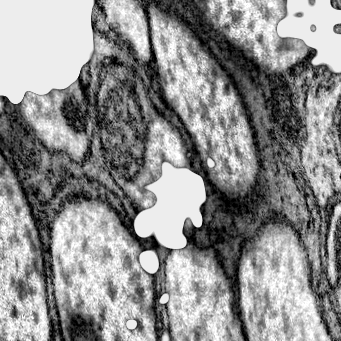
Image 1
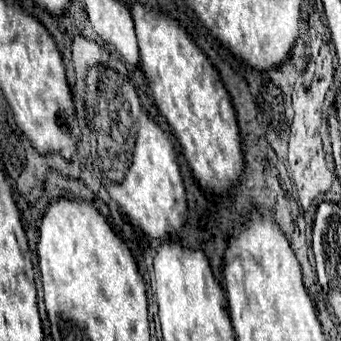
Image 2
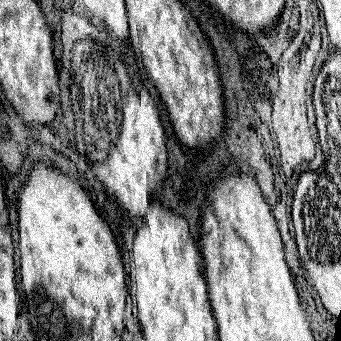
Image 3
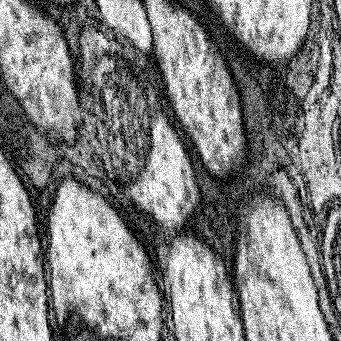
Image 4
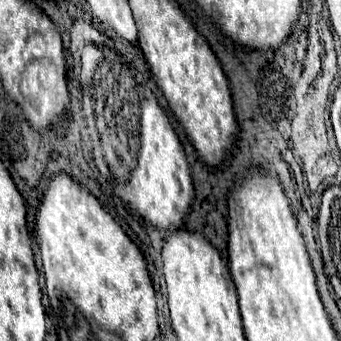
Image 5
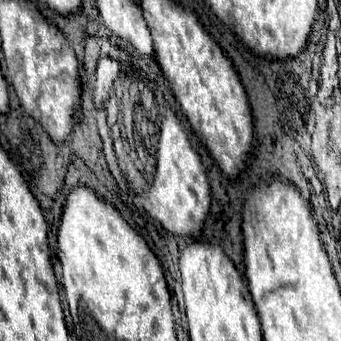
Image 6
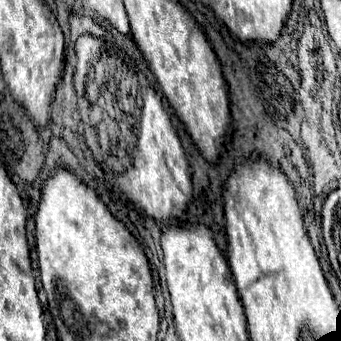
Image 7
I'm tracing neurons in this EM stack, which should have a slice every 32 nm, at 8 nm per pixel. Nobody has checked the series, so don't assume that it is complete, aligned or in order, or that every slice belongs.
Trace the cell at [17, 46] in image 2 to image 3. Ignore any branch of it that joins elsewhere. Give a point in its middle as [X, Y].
[17, 42]

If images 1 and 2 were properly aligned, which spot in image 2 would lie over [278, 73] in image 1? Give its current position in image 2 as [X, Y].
[262, 72]

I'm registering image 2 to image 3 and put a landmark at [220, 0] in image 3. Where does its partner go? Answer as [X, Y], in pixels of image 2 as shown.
[231, 35]

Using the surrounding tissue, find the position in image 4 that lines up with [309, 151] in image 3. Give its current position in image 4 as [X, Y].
[336, 188]

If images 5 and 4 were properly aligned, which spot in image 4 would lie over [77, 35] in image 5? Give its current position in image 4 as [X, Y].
[86, 37]

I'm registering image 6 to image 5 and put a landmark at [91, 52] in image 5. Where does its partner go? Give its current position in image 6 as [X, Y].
[107, 70]

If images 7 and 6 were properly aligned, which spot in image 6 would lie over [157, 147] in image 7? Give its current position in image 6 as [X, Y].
[177, 168]

